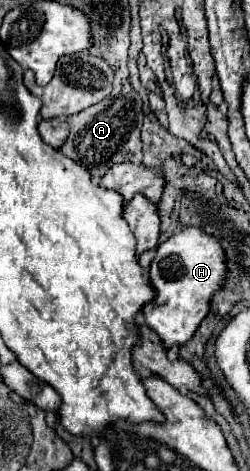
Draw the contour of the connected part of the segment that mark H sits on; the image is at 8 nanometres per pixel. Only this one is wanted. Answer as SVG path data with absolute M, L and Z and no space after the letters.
M184 229L164 241L156 249L156 257L150 265L150 285L156 289L154 301L148 301L142 309L146 325L162 337L166 349L184 345L200 321L208 313L208 303L216 289L222 287L226 275L226 257L218 241L206 235L202 229Z

